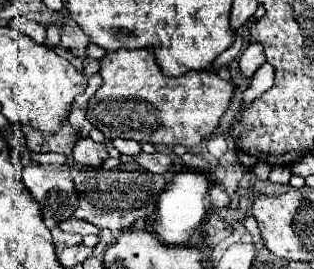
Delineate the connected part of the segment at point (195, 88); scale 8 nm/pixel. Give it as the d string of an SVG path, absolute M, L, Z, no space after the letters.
M151 49L111 51L105 53L105 57L99 59L99 63L101 63L99 75L103 77L103 85L95 91L95 95L87 103L85 117L87 121L93 123L93 127L97 127L105 135L105 139L125 137L139 143L193 147L213 135L213 131L217 129L217 121L227 111L235 91L231 81L223 81L217 73L211 71L189 71L181 77L165 77L161 75L161 69L155 63Z

